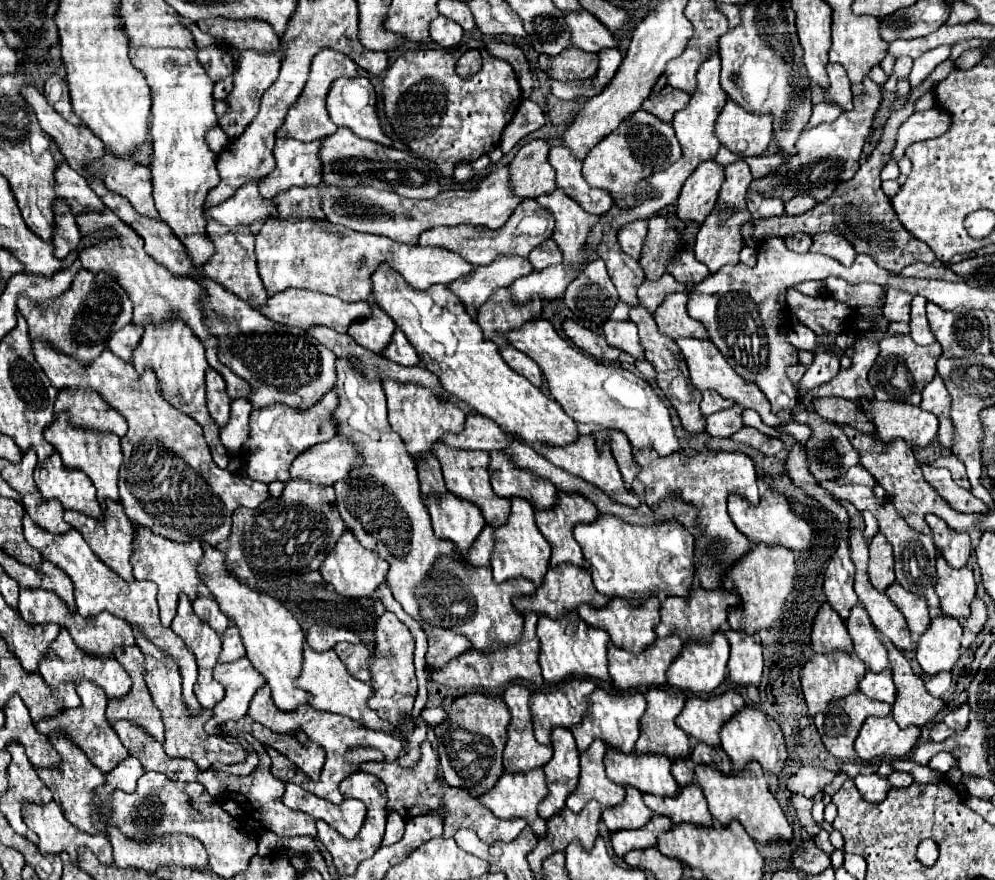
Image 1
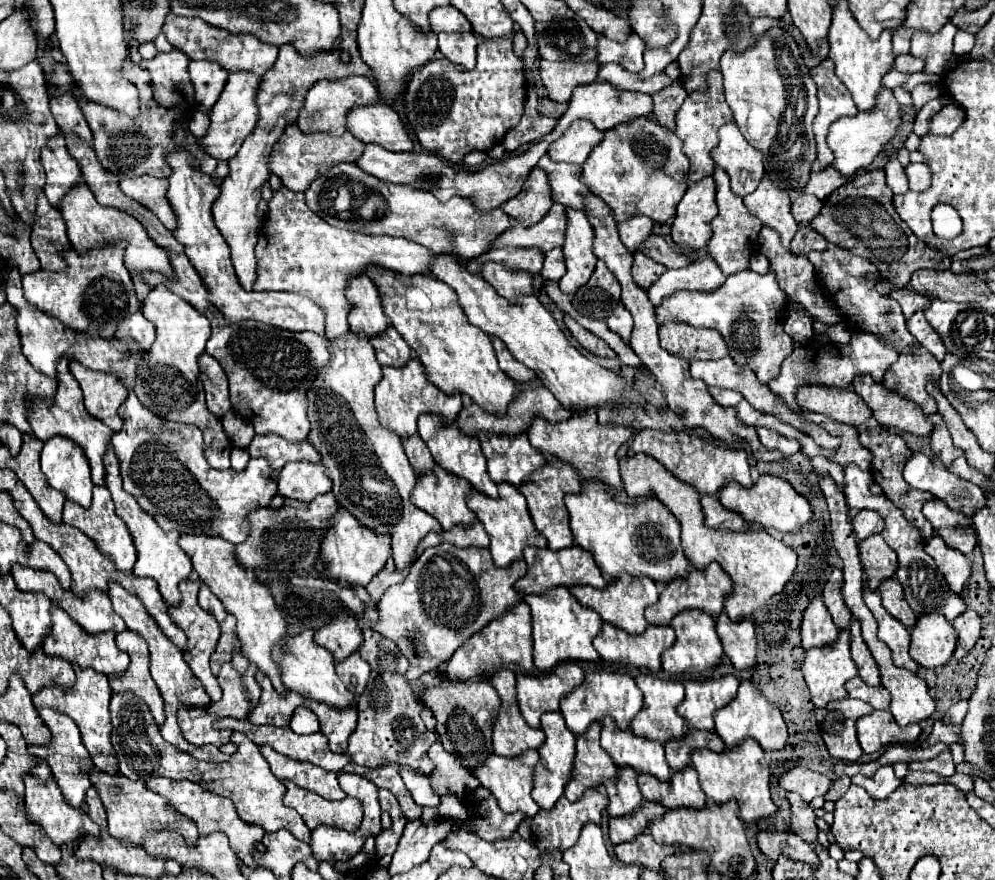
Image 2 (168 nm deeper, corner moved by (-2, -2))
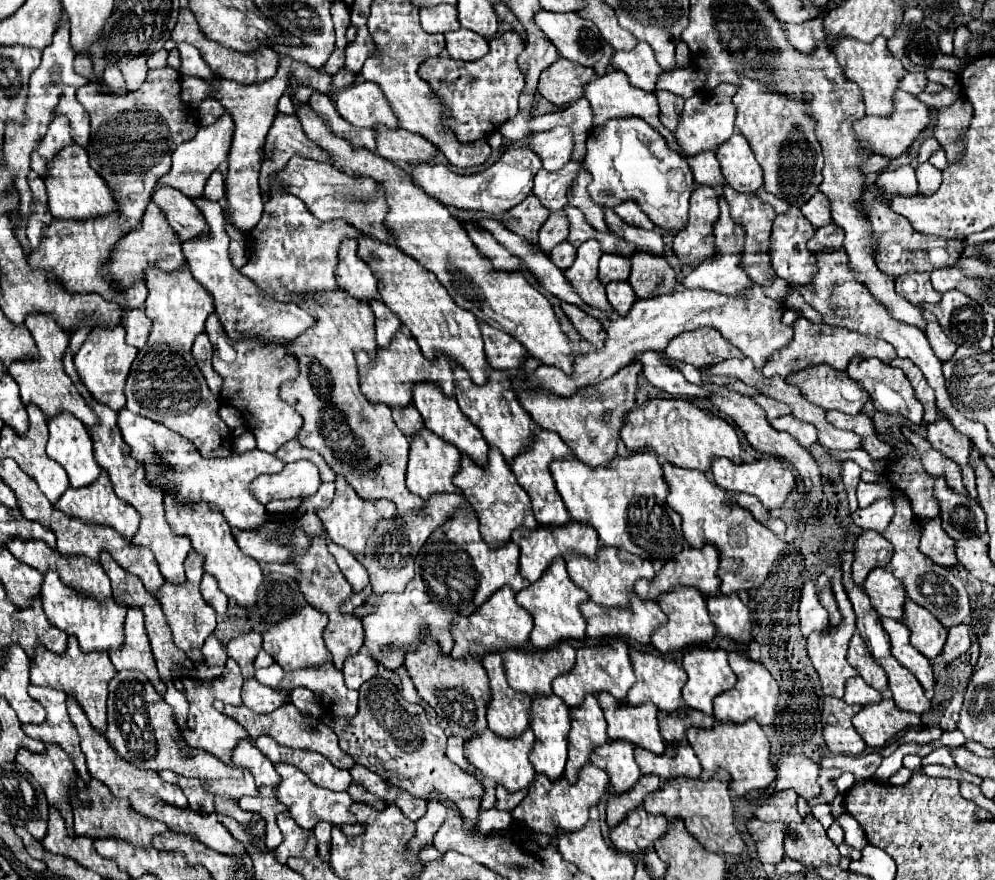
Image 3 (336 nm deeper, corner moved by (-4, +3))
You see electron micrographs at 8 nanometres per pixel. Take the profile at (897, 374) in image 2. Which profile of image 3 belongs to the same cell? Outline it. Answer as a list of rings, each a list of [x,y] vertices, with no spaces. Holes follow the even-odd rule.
[[[895,358],[895,360],[891,362],[891,366],[901,368],[901,370],[905,372],[905,376],[909,378],[909,382],[911,382],[917,398],[921,400],[921,404],[923,404],[923,408],[925,408],[923,420],[925,420],[927,424],[929,424],[929,422],[935,422],[935,418],[937,418],[935,394],[933,394],[929,382],[923,378],[923,374],[919,374],[919,368],[915,368],[915,364],[913,364],[911,360],[907,360],[907,358]]]

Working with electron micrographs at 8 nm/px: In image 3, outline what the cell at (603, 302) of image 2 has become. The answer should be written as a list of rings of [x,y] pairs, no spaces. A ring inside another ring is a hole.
[[[603,254],[599,260],[599,280],[603,286],[607,286],[609,282],[627,280],[629,268],[631,268],[629,258],[617,254]]]

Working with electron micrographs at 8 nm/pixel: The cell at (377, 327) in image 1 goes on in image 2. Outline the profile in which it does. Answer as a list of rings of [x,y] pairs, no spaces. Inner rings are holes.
[[[359,275],[357,279],[349,279],[349,287],[345,289],[345,297],[349,299],[349,327],[355,333],[367,333],[369,337],[385,331],[389,325],[383,305],[379,299],[379,291],[375,283],[367,275]]]

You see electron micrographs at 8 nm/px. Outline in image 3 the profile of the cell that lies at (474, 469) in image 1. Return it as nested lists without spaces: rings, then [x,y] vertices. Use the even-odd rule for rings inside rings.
[[[423,382],[423,386],[415,386],[415,394],[413,394],[415,402],[413,406],[419,410],[419,414],[423,416],[425,428],[431,430],[433,434],[437,434],[441,440],[453,444],[461,454],[467,454],[477,466],[487,468],[487,454],[489,454],[489,446],[483,440],[483,436],[479,434],[479,428],[473,426],[469,422],[469,418],[465,418],[465,414],[459,410],[455,398],[447,398],[445,394],[439,394],[439,390],[435,390],[435,386],[427,386],[427,382]]]

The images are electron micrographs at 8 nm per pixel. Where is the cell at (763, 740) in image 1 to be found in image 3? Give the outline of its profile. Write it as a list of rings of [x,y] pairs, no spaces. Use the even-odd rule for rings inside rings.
[[[729,654],[729,666],[737,674],[735,688],[727,690],[725,694],[719,694],[713,702],[715,706],[715,718],[719,722],[733,722],[743,724],[745,720],[757,720],[761,726],[769,726],[777,718],[777,702],[779,702],[779,686],[775,678],[767,672],[767,668],[759,662],[753,662],[745,654]]]

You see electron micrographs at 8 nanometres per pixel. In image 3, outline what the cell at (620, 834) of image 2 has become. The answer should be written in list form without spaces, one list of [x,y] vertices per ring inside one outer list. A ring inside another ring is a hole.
[[[641,776],[641,780],[629,790],[629,794],[609,796],[609,802],[607,802],[607,824],[609,824],[609,828],[615,828],[617,824],[621,824],[623,818],[631,810],[641,808],[645,796],[657,792],[659,788],[661,788],[661,780],[659,778]]]

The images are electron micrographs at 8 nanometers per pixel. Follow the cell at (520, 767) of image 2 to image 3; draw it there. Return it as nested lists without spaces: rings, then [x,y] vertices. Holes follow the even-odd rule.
[[[485,730],[483,734],[477,734],[475,738],[471,738],[465,744],[465,754],[467,754],[469,764],[475,766],[485,778],[491,778],[491,780],[495,780],[495,784],[505,786],[507,792],[519,792],[519,790],[527,790],[535,778],[535,770],[529,762],[533,744],[535,744],[533,730],[525,730],[523,736],[509,738],[509,740],[499,738],[491,730]]]

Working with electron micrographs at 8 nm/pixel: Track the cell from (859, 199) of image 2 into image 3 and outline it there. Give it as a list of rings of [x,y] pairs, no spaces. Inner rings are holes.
[[[865,188],[859,204],[871,224],[871,230],[873,230],[871,234],[875,236],[875,262],[883,274],[891,278],[899,278],[901,274],[909,274],[909,272],[931,272],[937,268],[947,268],[959,260],[963,252],[963,240],[931,238],[915,232],[907,222],[907,218],[891,210],[891,202],[885,192],[873,192]]]

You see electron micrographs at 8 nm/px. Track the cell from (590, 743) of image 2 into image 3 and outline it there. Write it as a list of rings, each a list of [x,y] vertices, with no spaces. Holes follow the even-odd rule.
[[[587,698],[579,710],[571,710],[571,734],[569,734],[569,758],[565,766],[565,778],[575,784],[579,770],[589,762],[593,748],[609,742],[607,722],[597,698]]]

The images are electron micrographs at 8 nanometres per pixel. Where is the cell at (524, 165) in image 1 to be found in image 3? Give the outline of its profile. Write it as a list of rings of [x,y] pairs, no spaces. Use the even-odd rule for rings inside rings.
[[[531,192],[521,204],[513,206],[503,214],[503,224],[509,230],[515,230],[515,234],[523,234],[523,238],[527,238],[529,242],[535,242],[537,232],[543,226],[543,222],[549,218],[549,214],[551,212]]]

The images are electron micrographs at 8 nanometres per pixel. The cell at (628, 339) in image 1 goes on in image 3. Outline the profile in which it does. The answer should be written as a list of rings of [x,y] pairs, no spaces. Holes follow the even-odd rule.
[[[609,282],[605,290],[607,290],[607,300],[611,302],[613,310],[619,316],[625,316],[635,302],[635,292],[631,290],[629,282]]]

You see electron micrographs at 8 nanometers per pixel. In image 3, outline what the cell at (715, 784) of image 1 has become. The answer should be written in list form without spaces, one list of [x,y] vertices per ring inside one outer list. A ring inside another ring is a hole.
[[[717,722],[715,730],[689,730],[687,740],[701,762],[703,774],[715,776],[717,770],[725,770],[731,776],[731,790],[737,796],[745,796],[753,790],[761,792],[775,778],[775,770],[769,762],[769,740],[757,722],[743,722],[743,726]]]

